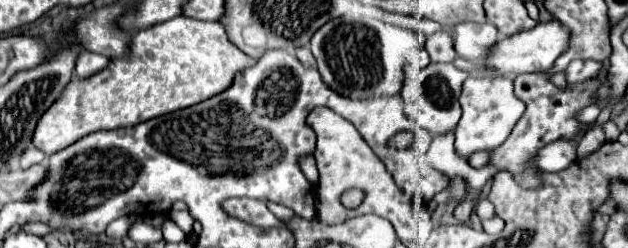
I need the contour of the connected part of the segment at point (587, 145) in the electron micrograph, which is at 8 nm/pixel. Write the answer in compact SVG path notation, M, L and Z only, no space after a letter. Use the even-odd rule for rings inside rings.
M597 126L597 128L593 128L593 130L589 130L589 132L581 138L581 142L579 142L577 156L579 156L579 158L583 158L583 156L587 156L587 154L595 152L603 142L605 142L605 134L601 132L601 128L599 128L599 126Z

